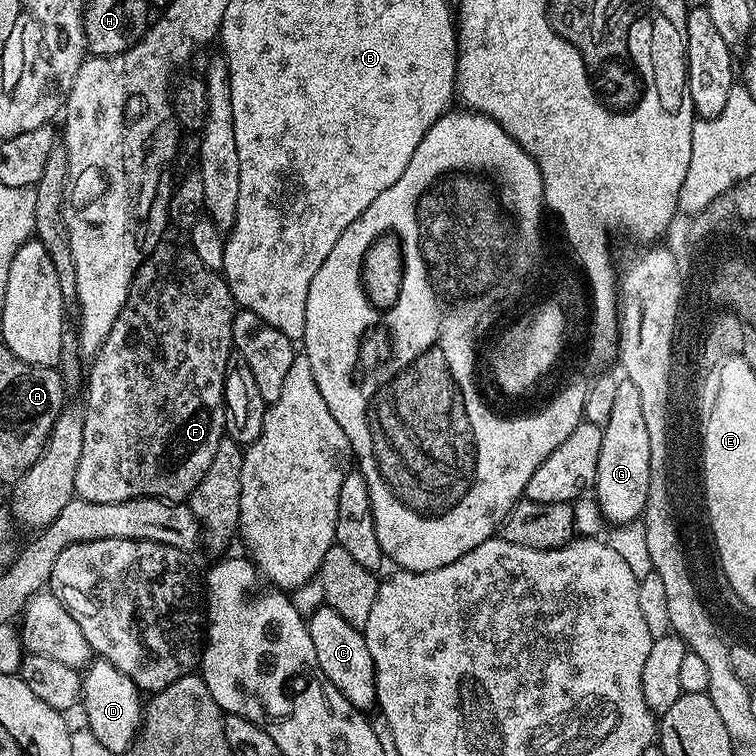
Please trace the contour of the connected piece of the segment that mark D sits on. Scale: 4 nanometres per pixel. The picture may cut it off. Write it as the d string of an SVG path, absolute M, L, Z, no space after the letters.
M99 658L93 659L92 663L83 669L81 684L82 709L84 708L84 716L88 719L87 731L92 732L94 738L98 738L98 742L102 742L102 746L106 746L106 750L110 750L113 754L127 753L136 740L142 723L142 693L140 689L134 682L130 682L130 678L126 678L126 674L122 674L122 670L118 670L118 666Z

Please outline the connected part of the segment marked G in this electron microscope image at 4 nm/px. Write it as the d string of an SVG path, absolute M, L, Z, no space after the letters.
M621 379L614 397L614 411L610 422L603 424L602 450L598 450L598 470L594 493L600 503L600 512L609 520L609 525L629 524L644 515L646 498L650 490L650 469L646 466L648 443L646 421L642 415L642 401L634 382Z

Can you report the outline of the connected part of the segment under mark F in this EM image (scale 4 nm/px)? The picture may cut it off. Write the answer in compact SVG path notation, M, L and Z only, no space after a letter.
M161 242L149 256L144 257L144 261L140 263L140 268L134 274L132 285L130 286L130 294L126 298L126 302L122 306L122 310L118 314L118 318L114 318L114 326L110 329L110 334L106 334L106 342L102 342L102 346L96 351L96 355L91 357L90 367L86 372L86 387L88 393L84 396L84 404L82 403L82 411L84 414L84 425L82 426L82 458L78 458L78 474L74 474L74 486L76 487L76 496L86 502L126 502L130 498L142 498L149 496L150 498L158 498L159 500L170 500L173 502L187 501L188 495L194 490L194 486L198 486L198 482L202 482L202 474L206 474L206 470L210 470L210 462L214 462L214 450L218 450L218 442L225 436L224 430L224 374L228 368L228 358L233 355L232 347L232 323L238 311L236 300L230 294L228 282L224 279L220 272L214 272L202 266L202 262L198 259L198 254L194 254L191 247L184 246L179 248L176 244L168 244L169 242Z

